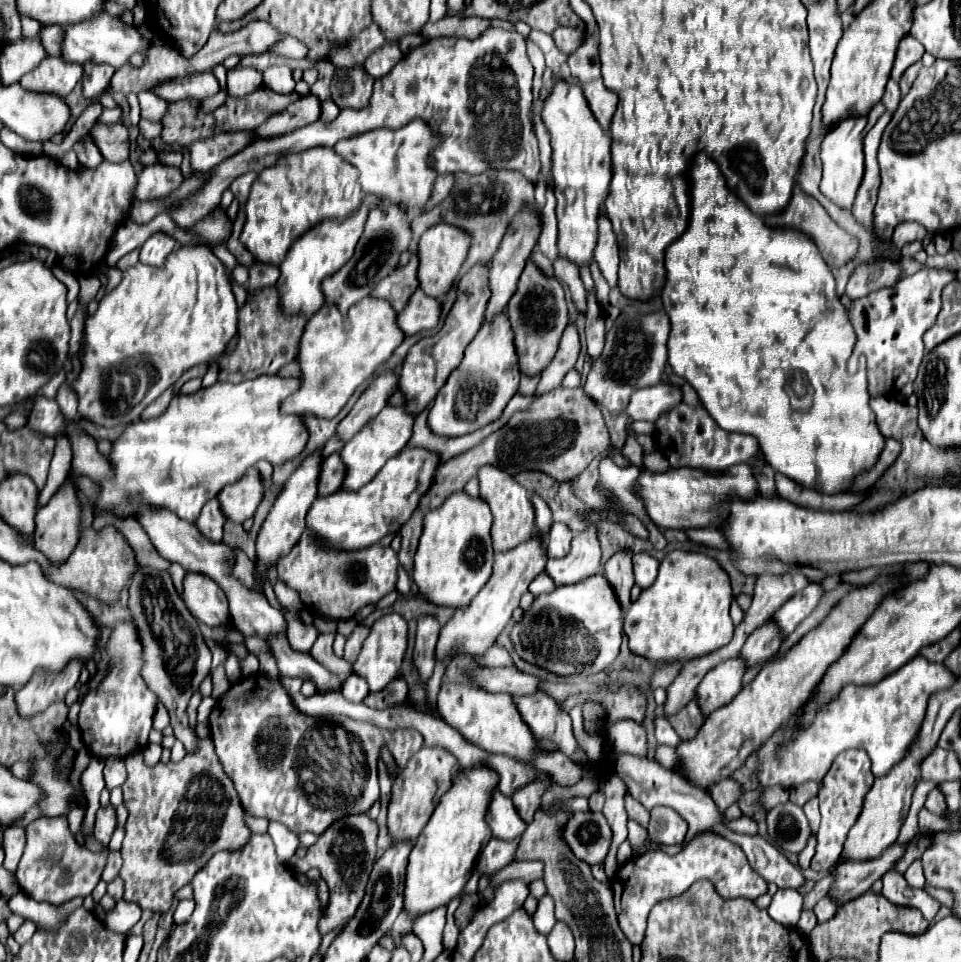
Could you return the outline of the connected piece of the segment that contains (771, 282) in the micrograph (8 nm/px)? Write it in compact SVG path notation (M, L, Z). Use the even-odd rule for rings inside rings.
M718 166L690 168L690 200L692 202L690 202L688 228L678 240L674 240L666 248L666 260L664 260L666 282L662 288L662 304L664 304L664 310L666 310L666 314L670 318L670 326L672 326L670 336L668 336L668 364L672 366L672 370L678 376L686 378L694 386L704 408L710 412L710 416L718 422L720 428L724 428L728 432L742 432L742 434L756 436L760 440L760 450L762 450L766 462L776 472L800 482L802 486L816 488L822 494L836 494L842 488L848 488L852 478L860 470L870 468L876 462L880 450L884 448L884 436L878 432L876 422L874 422L874 414L868 406L870 396L868 396L868 380L866 380L866 358L860 358L860 366L858 366L856 374L850 374L846 368L848 358L852 356L852 350L854 350L856 334L854 334L852 324L848 322L844 304L836 296L836 282L834 282L830 268L820 258L820 252L810 236L800 234L798 230L770 228L762 222L762 218L758 214L750 212L748 206L744 206L744 202L740 202L740 198L736 198L736 194L732 194L728 184L724 182L724 176L720 174ZM796 370L806 372L814 389L814 406L808 412L790 410L790 400L788 400L788 394L784 392L786 378Z

